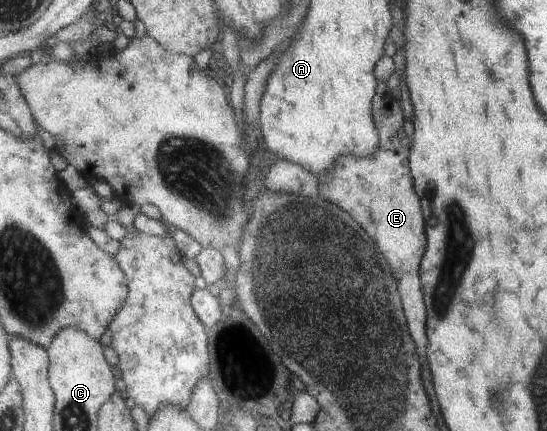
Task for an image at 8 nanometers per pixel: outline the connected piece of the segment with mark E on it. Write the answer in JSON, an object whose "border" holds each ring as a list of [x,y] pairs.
{"border":[[[378,91],[374,97],[373,117],[381,136],[381,146],[376,154],[372,157],[347,155],[339,159],[333,171],[320,176],[321,191],[326,200],[348,211],[364,227],[377,242],[390,266],[394,267],[410,322],[410,332],[414,334],[414,342],[418,342],[418,354],[426,356],[428,312],[422,296],[421,262],[428,246],[428,237],[421,198],[415,189],[411,164],[408,164],[412,139],[404,132],[402,106],[390,96],[389,91]]]}

